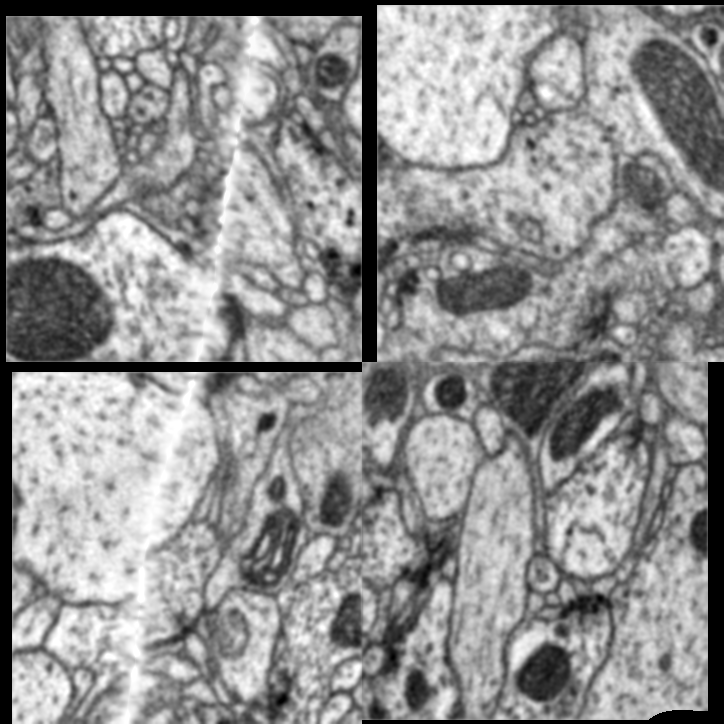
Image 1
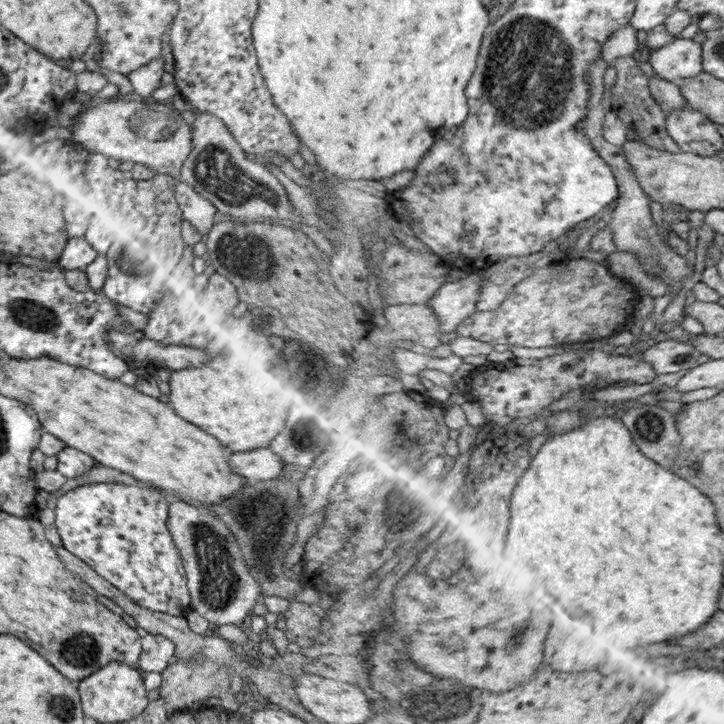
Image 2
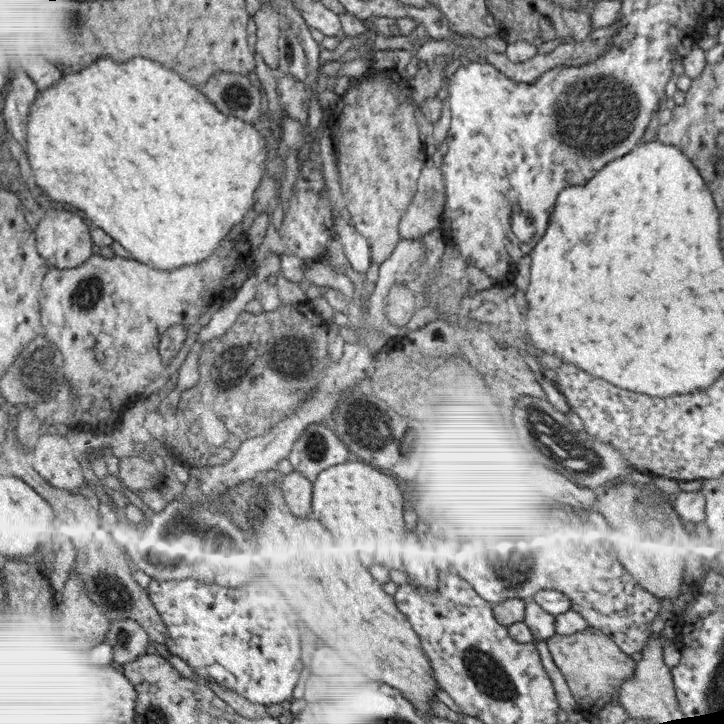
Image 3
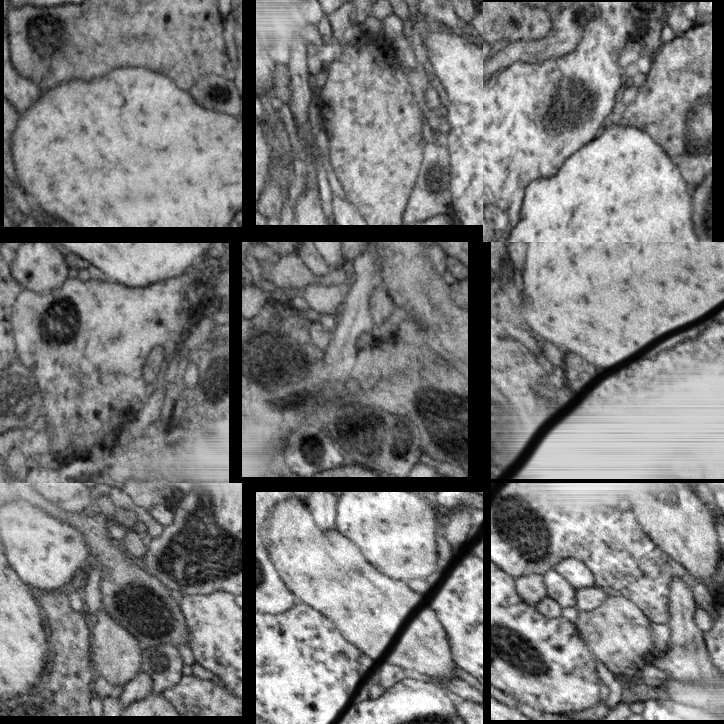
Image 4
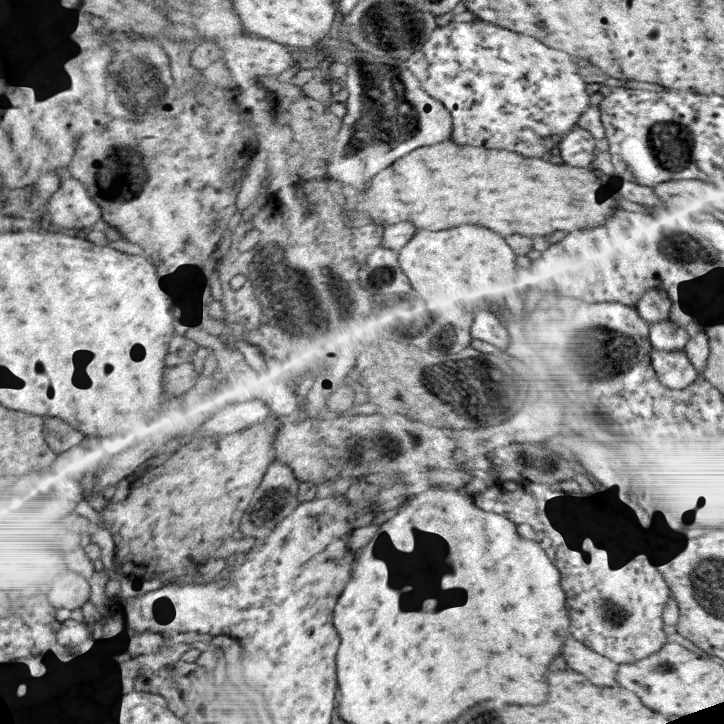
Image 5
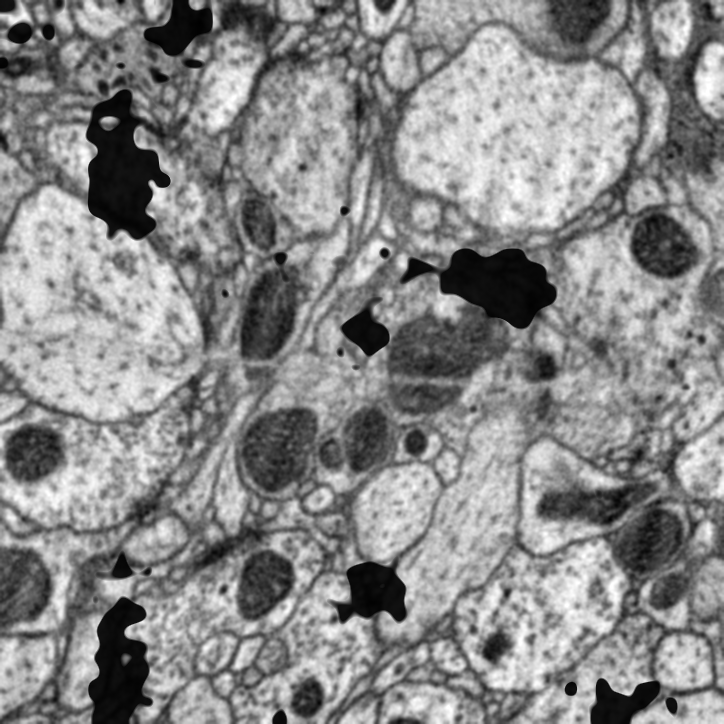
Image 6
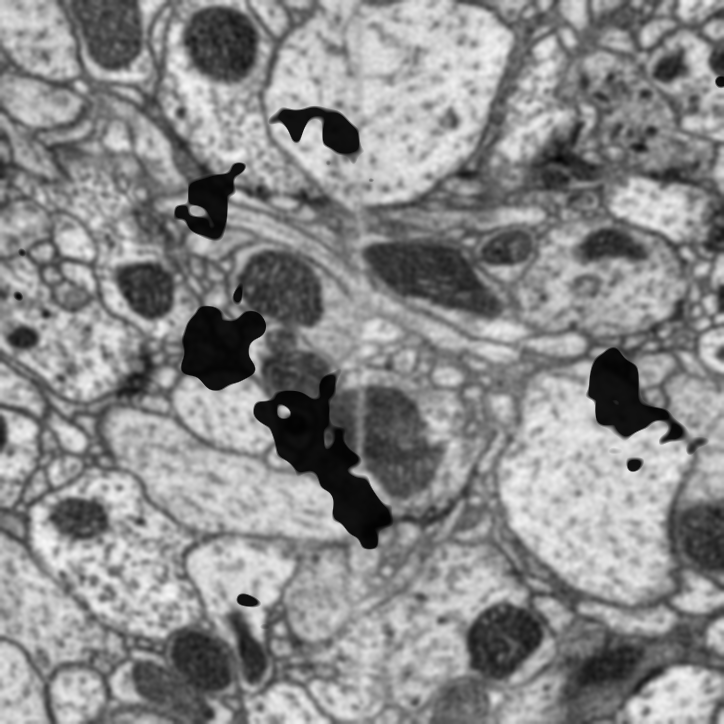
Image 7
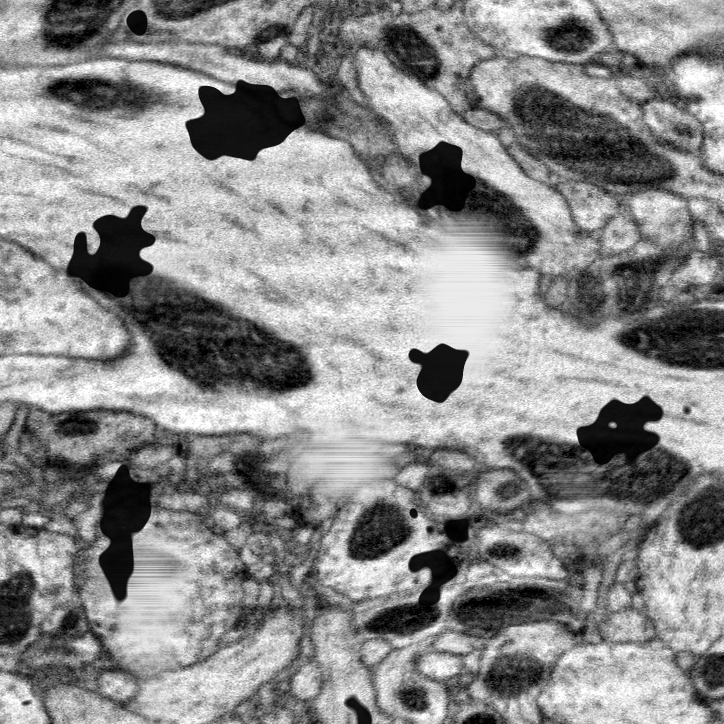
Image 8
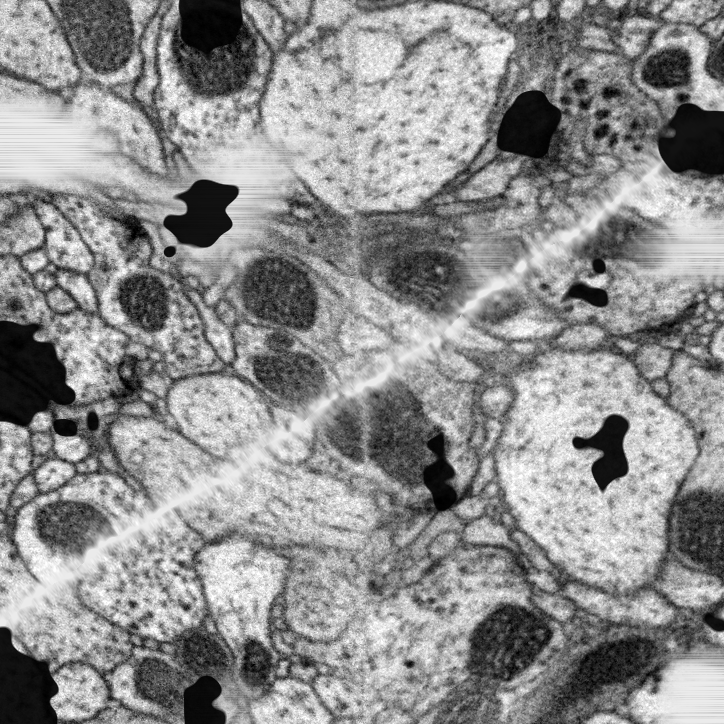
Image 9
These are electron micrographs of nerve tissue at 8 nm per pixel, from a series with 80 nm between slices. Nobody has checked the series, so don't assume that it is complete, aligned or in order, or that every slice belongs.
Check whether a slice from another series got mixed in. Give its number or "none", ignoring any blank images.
8

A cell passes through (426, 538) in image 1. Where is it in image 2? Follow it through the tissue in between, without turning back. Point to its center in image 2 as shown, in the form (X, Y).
(180, 321)

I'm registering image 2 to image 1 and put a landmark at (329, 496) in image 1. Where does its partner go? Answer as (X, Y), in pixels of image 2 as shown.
(242, 247)

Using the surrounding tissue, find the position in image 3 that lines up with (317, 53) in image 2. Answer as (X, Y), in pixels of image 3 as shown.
(660, 334)

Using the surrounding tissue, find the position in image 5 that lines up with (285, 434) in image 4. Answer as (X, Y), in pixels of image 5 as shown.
(353, 264)

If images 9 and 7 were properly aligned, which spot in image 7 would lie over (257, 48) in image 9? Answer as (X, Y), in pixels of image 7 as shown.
(263, 44)

